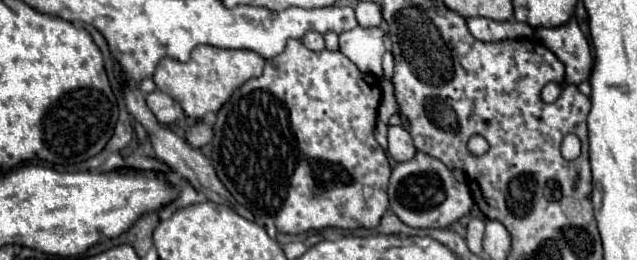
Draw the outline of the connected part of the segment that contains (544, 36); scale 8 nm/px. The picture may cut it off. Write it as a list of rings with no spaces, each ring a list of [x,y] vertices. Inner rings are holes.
[[[574,18],[566,26],[560,26],[560,28],[536,28],[534,34],[564,64],[564,68],[566,68],[566,82],[574,82],[578,86],[578,84],[582,84],[582,82],[586,82],[590,78],[590,72],[592,72],[590,44],[588,44],[586,36],[580,32],[580,28],[578,28]]]

